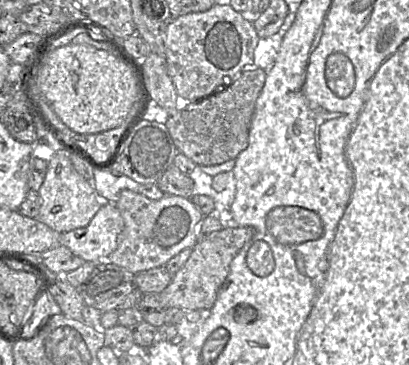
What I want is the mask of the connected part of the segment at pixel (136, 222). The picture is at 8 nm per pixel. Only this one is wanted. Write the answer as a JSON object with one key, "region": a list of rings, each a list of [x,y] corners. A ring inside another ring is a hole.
{"region":[[[123,190],[120,195],[118,200],[115,203],[116,207],[118,208],[123,220],[124,220],[124,227],[121,233],[118,235],[117,238],[117,248],[115,251],[113,251],[110,255],[108,255],[103,261],[99,262],[110,262],[115,265],[118,265],[133,274],[137,274],[139,272],[151,269],[151,268],[156,268],[156,267],[161,267],[165,266],[165,264],[174,256],[176,256],[178,253],[180,253],[182,250],[186,248],[192,249],[194,245],[197,243],[197,229],[198,226],[200,225],[203,215],[202,213],[197,209],[197,207],[194,205],[194,203],[191,201],[190,198],[185,198],[181,196],[175,196],[175,195],[169,195],[169,194],[164,194],[164,196],[159,199],[159,200],[151,200],[142,194],[138,192],[133,192],[131,190]]]}

